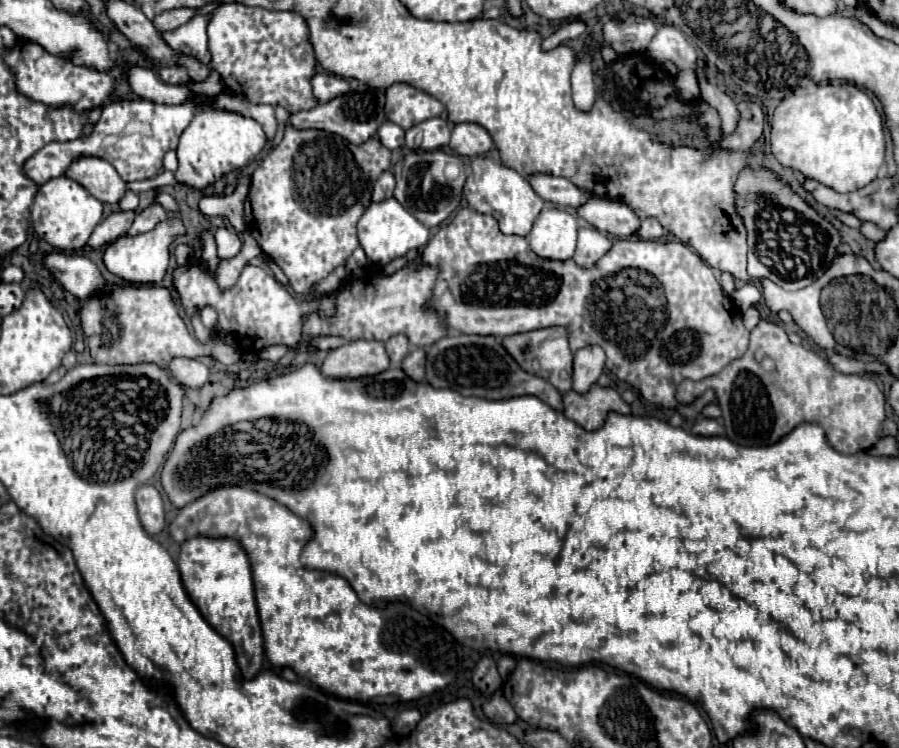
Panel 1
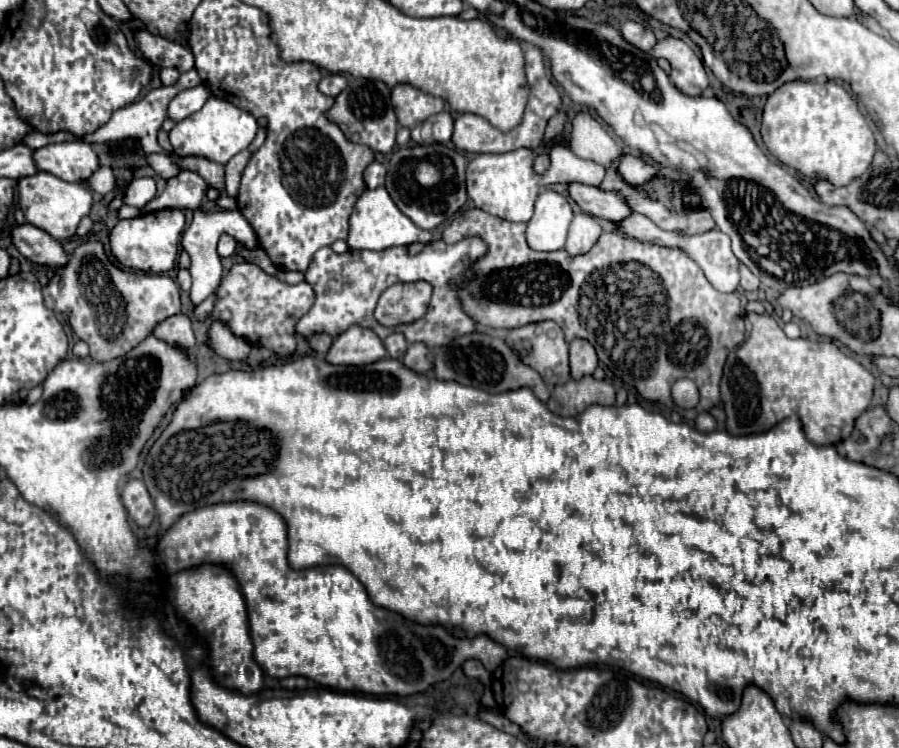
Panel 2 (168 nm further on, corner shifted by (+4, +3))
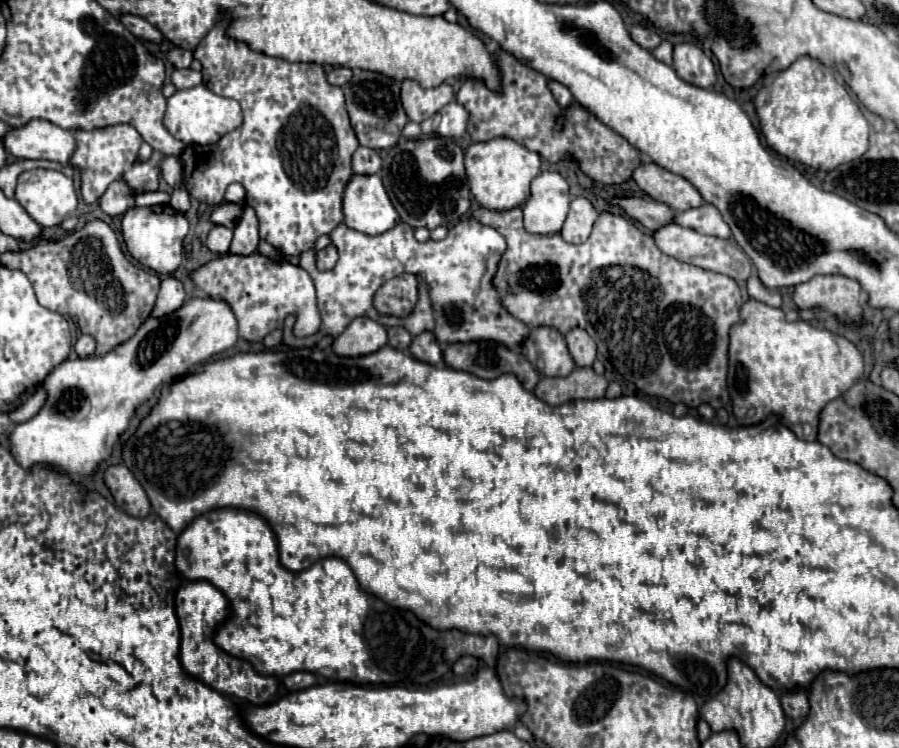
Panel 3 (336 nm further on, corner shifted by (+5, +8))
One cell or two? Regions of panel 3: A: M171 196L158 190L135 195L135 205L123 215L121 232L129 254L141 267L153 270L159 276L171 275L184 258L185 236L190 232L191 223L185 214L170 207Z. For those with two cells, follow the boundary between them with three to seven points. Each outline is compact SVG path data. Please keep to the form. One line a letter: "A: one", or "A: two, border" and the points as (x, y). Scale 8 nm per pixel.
A: two, border (135, 205), (152, 205), (168, 205)

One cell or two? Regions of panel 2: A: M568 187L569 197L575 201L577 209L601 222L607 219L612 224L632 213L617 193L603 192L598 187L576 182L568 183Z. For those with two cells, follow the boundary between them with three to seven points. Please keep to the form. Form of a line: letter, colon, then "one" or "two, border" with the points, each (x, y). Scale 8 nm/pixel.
A: one

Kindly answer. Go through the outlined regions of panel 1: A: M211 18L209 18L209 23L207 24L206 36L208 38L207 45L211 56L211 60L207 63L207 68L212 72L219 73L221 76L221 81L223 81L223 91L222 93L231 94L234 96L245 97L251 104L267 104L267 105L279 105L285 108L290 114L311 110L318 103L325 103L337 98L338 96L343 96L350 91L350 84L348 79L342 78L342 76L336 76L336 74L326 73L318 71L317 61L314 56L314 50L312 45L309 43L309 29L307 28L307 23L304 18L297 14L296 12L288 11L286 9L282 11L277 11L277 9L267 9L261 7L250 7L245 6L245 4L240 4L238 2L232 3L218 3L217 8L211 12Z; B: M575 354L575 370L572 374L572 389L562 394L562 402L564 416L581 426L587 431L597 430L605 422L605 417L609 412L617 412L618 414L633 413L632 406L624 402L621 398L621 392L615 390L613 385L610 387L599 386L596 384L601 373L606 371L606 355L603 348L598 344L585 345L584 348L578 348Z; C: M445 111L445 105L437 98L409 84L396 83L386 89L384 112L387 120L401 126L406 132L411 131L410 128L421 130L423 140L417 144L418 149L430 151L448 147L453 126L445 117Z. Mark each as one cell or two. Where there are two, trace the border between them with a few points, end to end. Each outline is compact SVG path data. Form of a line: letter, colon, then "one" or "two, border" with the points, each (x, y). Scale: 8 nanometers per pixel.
A: two, border (318, 71), (310, 79), (312, 93), (318, 102)
B: two, border (595, 383), (583, 393), (572, 389)
C: two, border (444, 116), (429, 117), (415, 128)

